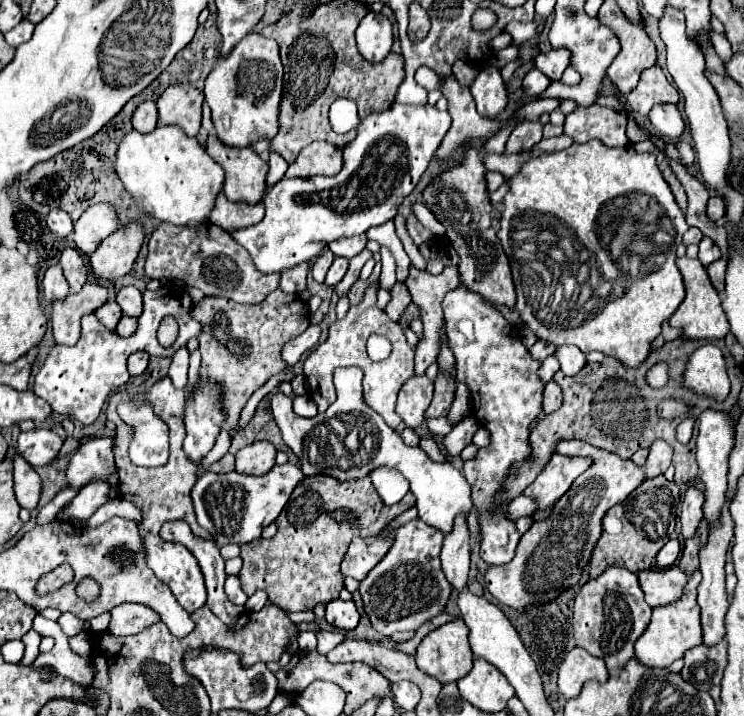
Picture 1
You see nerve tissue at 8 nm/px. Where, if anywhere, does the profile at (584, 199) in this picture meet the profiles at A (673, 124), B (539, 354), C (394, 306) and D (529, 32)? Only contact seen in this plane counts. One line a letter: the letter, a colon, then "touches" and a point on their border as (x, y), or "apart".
A: apart
B: touches (547, 342)
C: apart
D: apart

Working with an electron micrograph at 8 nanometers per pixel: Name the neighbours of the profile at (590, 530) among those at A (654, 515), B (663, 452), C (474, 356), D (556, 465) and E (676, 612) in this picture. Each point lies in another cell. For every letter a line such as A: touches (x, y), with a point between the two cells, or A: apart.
A: touches (626, 497)
B: touches (643, 471)
C: touches (512, 557)
D: touches (576, 477)
E: apart

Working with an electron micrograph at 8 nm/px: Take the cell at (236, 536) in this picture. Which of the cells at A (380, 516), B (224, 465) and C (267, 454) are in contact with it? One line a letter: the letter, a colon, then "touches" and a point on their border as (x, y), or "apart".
A: touches (289, 498)
B: touches (220, 472)
C: touches (254, 474)

